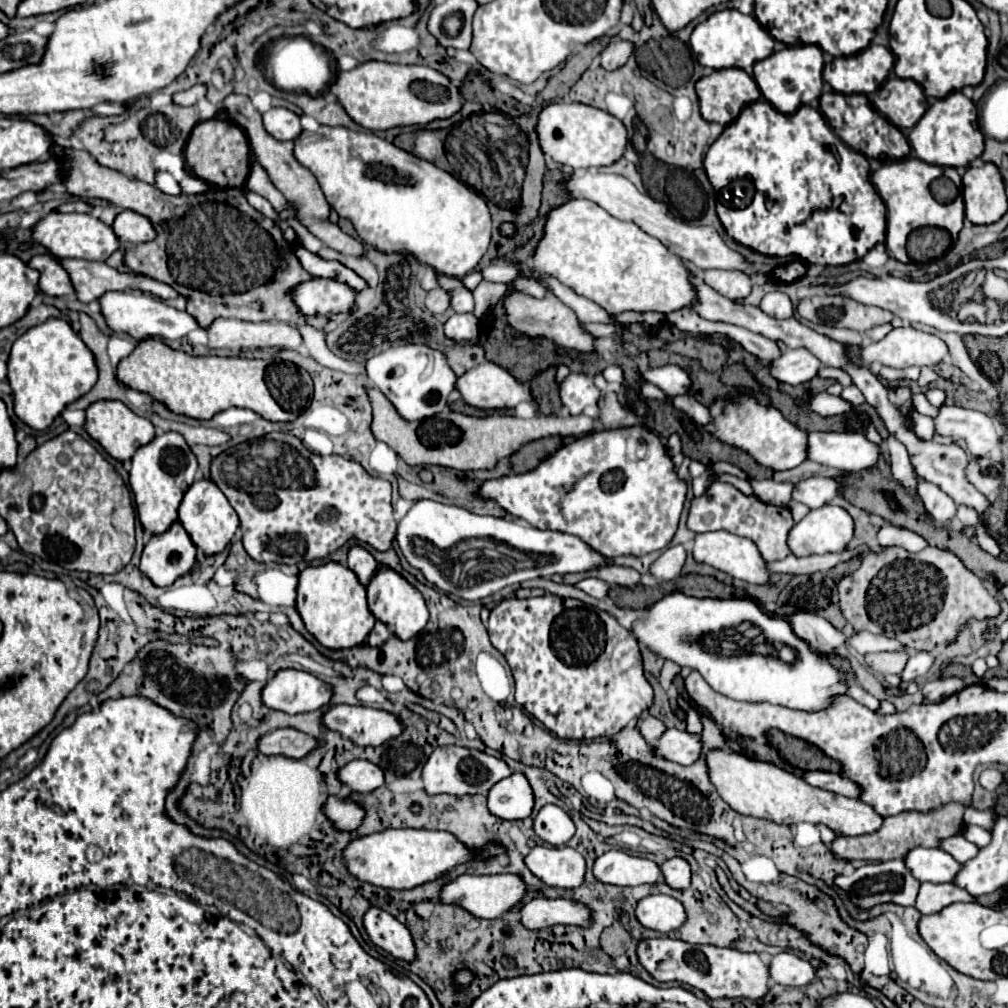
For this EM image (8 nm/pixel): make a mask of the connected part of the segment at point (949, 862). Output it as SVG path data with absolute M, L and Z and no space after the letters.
M921 846L911 848L903 856L903 862L907 870L913 874L913 878L917 878L919 882L933 882L933 884L951 882L953 874L957 874L957 870L961 868L961 864L943 850L921 848Z

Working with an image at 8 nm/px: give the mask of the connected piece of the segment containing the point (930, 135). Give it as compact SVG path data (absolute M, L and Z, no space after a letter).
M951 92L945 98L931 102L923 118L907 134L907 140L919 160L937 166L959 168L969 166L975 158L981 156L985 138L977 122L975 104L967 96L963 96L963 92Z

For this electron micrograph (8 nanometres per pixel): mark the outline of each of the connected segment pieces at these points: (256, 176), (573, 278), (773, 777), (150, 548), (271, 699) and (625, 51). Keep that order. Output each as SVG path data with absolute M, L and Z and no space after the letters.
M257 162L251 168L251 176L247 180L247 188L251 192L257 192L257 194L265 196L275 210L285 210L285 206L287 206L285 196L273 186L273 182L269 182L269 178L265 178L265 170L261 170L261 166Z
M567 200L565 204L547 212L543 236L537 242L531 260L537 270L557 278L561 284L569 286L575 294L593 300L613 316L627 310L633 312L653 310L669 314L677 308L691 306L691 300L695 298L695 290L689 282L687 268L677 254L669 252L657 238L645 234L637 224L613 218L609 212L601 210L601 206L589 200Z
M721 748L709 750L705 762L709 780L717 788L719 796L739 814L773 820L777 824L797 824L797 822L825 824L835 834L845 836L857 836L865 832L869 834L877 830L877 826L881 826L881 816L875 814L875 810L865 802L809 786L801 776L787 772L771 762L751 760L743 754Z
M175 522L165 534L151 536L143 550L139 570L155 586L171 586L177 578L191 572L197 548L185 528Z
M277 670L261 690L261 702L285 714L301 714L317 710L331 702L331 688L303 670Z
M611 40L607 48L599 54L599 64L605 70L617 70L629 60L631 52L633 52L633 44L623 40Z

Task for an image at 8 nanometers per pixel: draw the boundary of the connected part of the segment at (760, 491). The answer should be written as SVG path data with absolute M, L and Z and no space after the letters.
M747 478L749 486L753 488L753 494L771 506L787 506L791 502L791 484L777 484L773 480L755 480L755 478Z

